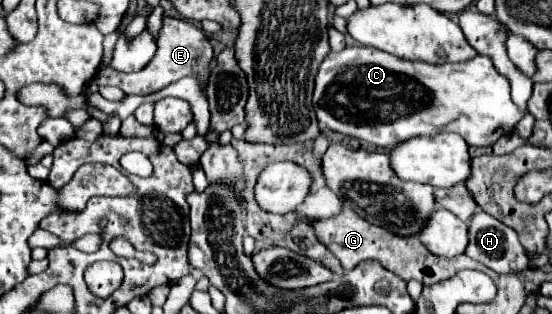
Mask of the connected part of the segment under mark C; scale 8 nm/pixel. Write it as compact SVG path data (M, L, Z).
M345 47L341 53L329 53L327 59L319 67L319 75L315 79L315 95L313 105L321 125L369 141L377 147L391 149L397 143L403 143L411 137L419 135L437 135L445 129L451 133L459 133L467 139L469 145L489 147L503 135L515 131L515 125L523 119L525 111L521 111L509 93L509 83L499 75L491 63L491 59L477 55L467 63L445 63L431 65L425 61L407 61L383 51L375 51L373 47Z

